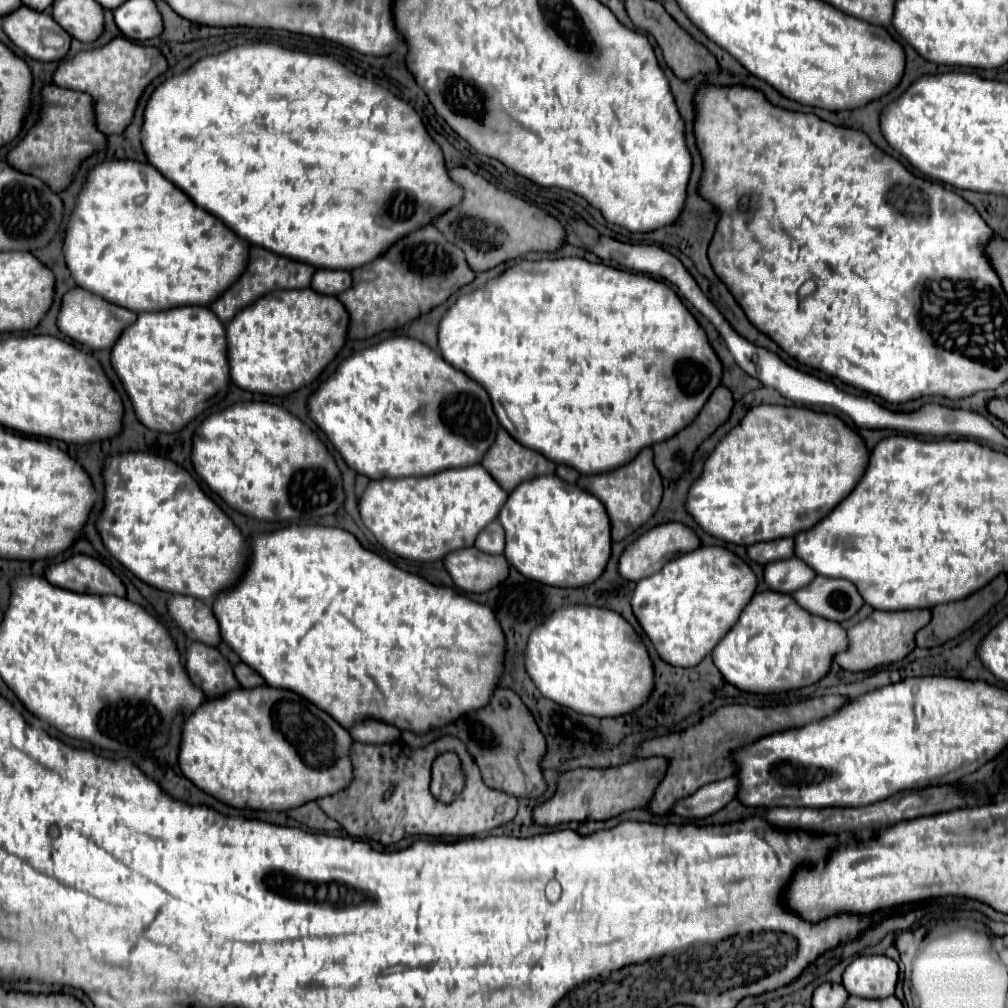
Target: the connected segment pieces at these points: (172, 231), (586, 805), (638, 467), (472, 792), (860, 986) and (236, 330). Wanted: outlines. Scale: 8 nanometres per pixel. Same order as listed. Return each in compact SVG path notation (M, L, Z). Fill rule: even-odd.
M106 161L88 173L86 187L68 223L64 255L74 281L120 307L136 313L168 311L182 305L202 305L216 301L226 287L246 271L250 243L228 229L220 219L196 207L184 191L174 187L156 167L138 161Z
M648 757L648 759L638 759L638 761L632 761L632 763L626 763L626 765L620 765L620 767L610 767L610 769L576 769L576 771L568 771L568 773L564 773L560 777L556 795L550 801L546 801L544 805L536 807L534 819L540 825L586 821L586 817L592 819L592 821L606 821L606 819L612 819L616 815L624 813L624 811L642 809L642 807L646 807L650 803L650 799L654 795L654 789L660 785L660 781L666 775L666 769L668 769L668 759Z
M648 447L644 451L640 451L640 455L634 461L630 461L624 467L618 467L616 471L608 471L608 473L600 473L600 475L582 475L578 479L578 485L582 489L586 489L588 493L592 493L594 497L598 497L606 505L606 511L612 521L612 539L614 541L622 541L632 531L642 527L656 513L656 509L662 501L662 479L658 475L658 469L654 467L654 461L652 461L652 483L650 483L650 449Z
M440 737L438 741L430 743L424 749L406 749L404 743L394 743L394 745L362 745L362 743L354 743L352 747L352 763L354 763L354 781L348 789L332 795L332 797L322 797L318 801L320 809L336 819L352 837L360 837L360 839L372 839L378 841L382 845L392 845L398 843L404 837L412 837L412 835L434 835L434 837L442 837L442 835L454 835L454 837L470 837L476 833L484 833L490 831L494 827L500 827L508 821L514 819L516 811L518 811L518 799L500 791L492 791L490 787L484 785L480 769L476 767L474 759L470 757L470 753L466 751L466 745L456 739L456 737ZM446 751L454 751L458 753L458 757L464 761L464 773L466 773L466 787L462 791L462 795L450 803L444 805L438 799L434 799L430 795L430 765L432 761ZM396 785L392 797L388 801L384 801L384 793Z
M880 955L856 957L844 971L844 989L862 999L886 999L894 995L898 965Z
M312 289L272 291L270 295L258 299L254 305L242 309L230 323L226 323L232 381L246 391L274 395L274 397L288 395L304 385L310 385L320 377L320 373L336 359L336 355L344 347L348 321L350 321L348 311L336 297L320 295Z

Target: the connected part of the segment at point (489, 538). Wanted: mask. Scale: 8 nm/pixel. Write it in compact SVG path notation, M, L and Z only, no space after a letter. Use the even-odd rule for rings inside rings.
M500 521L490 523L488 527L484 527L484 531L478 535L474 547L478 547L484 553L504 553L504 529L500 525Z

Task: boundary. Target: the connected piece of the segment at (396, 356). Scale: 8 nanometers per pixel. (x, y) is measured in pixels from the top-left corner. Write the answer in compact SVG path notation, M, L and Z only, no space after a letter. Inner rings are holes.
M390 337L350 355L340 363L336 373L314 391L308 409L310 417L332 439L344 461L370 479L422 477L454 467L476 465L488 447L492 447L500 427L484 387L454 369L428 345L410 337Z

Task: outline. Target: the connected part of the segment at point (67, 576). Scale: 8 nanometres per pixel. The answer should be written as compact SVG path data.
M74 555L62 563L46 569L46 579L52 585L70 589L74 593L90 595L118 595L126 597L126 587L104 563L88 555Z

